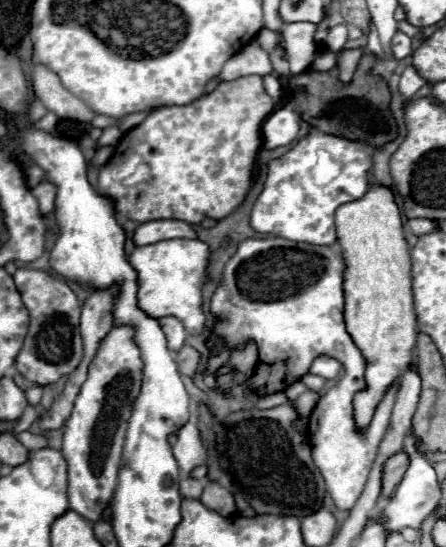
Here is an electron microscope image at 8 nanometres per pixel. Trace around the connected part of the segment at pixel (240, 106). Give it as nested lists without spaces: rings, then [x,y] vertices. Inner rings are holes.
[[[245,76],[233,82],[219,82],[213,92],[189,106],[153,110],[139,126],[125,132],[115,148],[113,158],[99,172],[97,192],[115,204],[115,212],[133,222],[171,218],[185,220],[187,224],[199,224],[203,218],[221,220],[245,200],[251,188],[251,168],[261,144],[259,128],[273,108],[275,102],[263,90],[261,76]],[[139,164],[149,166],[149,176],[141,182],[137,176]]]

